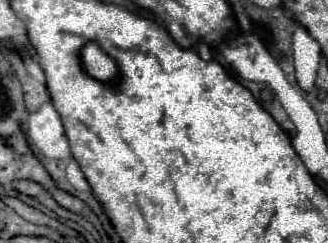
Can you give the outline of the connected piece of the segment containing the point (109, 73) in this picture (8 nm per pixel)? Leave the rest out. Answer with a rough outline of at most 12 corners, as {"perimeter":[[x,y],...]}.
{"perimeter":[[96,42],[82,48],[82,70],[102,82],[118,78],[118,68]]}

